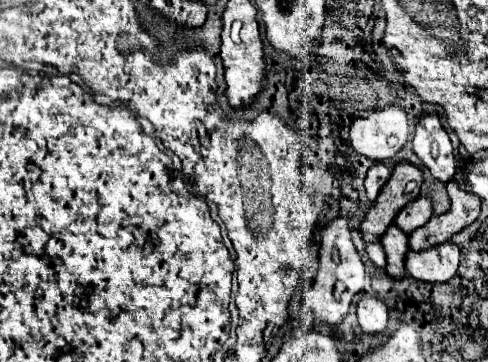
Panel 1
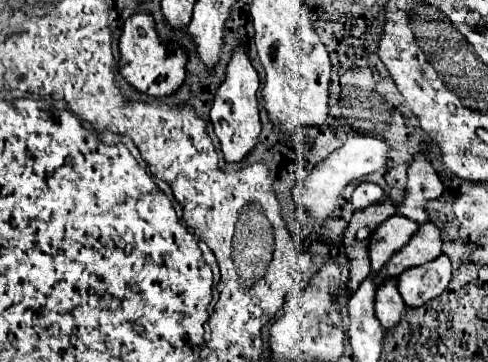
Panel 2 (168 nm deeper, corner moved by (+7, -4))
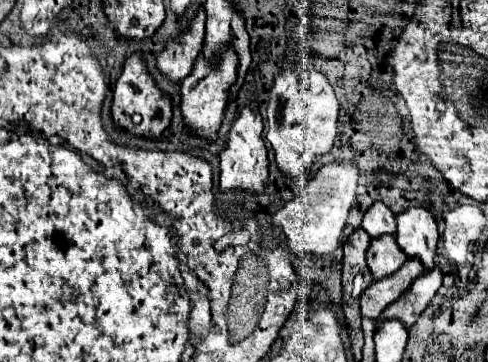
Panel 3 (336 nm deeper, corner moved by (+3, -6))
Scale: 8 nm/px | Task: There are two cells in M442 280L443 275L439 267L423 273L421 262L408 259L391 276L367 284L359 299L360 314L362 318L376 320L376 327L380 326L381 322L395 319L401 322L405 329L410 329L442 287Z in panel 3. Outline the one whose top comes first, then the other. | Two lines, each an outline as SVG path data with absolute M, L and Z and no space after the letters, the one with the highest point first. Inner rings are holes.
M408 259L391 276L367 284L359 299L362 318L379 318L383 310L397 301L420 274L423 274L421 262Z
M435 267L431 272L420 274L397 301L383 310L381 316L376 319L376 327L380 326L381 322L395 319L401 322L405 329L410 329L442 287L442 280L443 275L439 267Z

